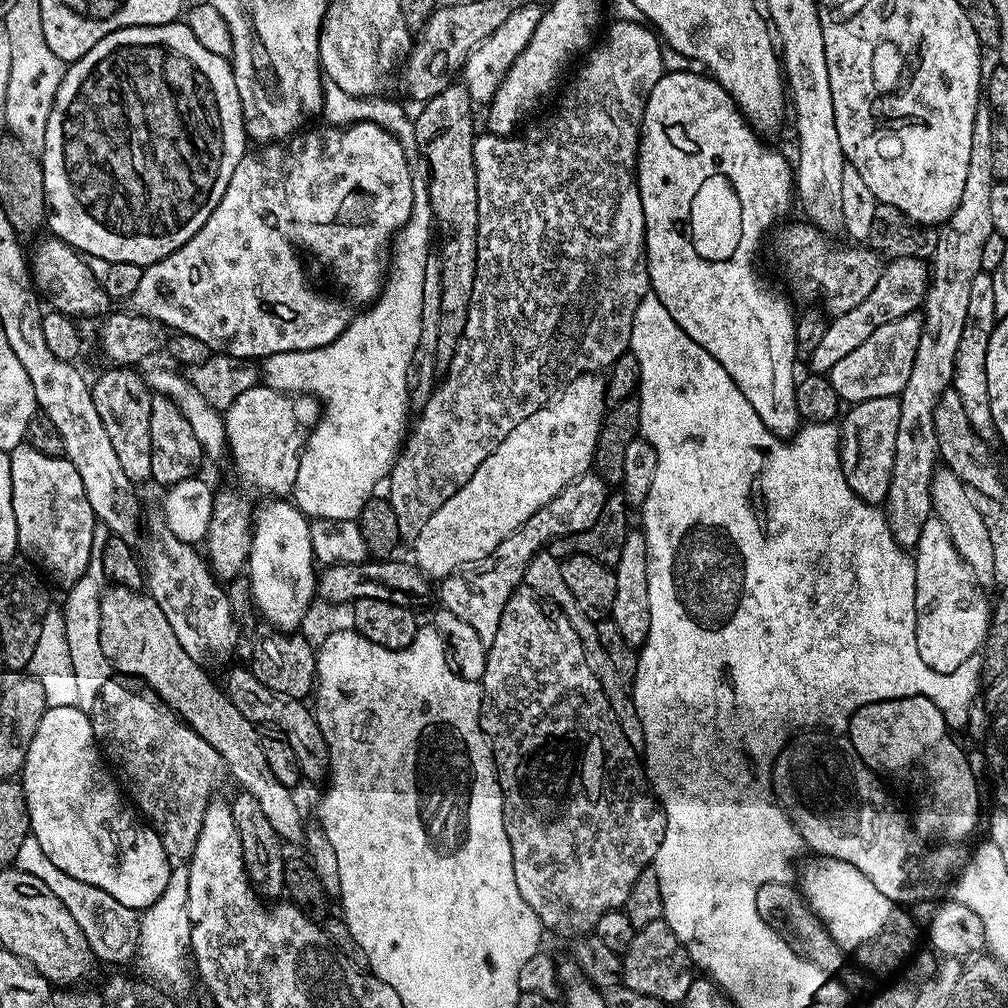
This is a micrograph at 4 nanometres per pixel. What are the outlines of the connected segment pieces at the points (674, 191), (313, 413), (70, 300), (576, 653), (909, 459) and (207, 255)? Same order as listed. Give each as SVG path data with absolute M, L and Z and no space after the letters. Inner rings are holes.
M665 71L664 76L658 78L658 82L654 82L654 90L650 90L648 99L644 102L644 121L640 127L640 151L636 154L635 174L644 211L644 256L648 259L648 282L651 291L662 302L662 306L666 306L666 310L670 310L670 318L674 318L674 322L678 322L682 331L691 340L698 342L698 346L702 346L702 350L706 350L706 354L715 358L722 366L722 370L726 370L726 374L730 374L730 378L738 386L738 390L742 390L746 402L750 402L750 406L754 406L754 414L757 420L763 422L765 430L771 432L773 436L792 438L795 437L802 424L796 405L797 313L792 312L791 306L788 305L789 297L787 295L779 296L778 293L771 292L770 289L760 285L760 280L756 277L756 268L752 263L756 260L756 251L760 248L760 239L763 238L764 231L766 231L766 236L769 229L777 223L777 221L775 222L776 216L786 215L788 207L794 204L794 168L789 157L787 160L782 153L767 148L760 141L763 139L758 135L756 129L744 119L744 115L740 113L740 107L734 102L732 95L719 82L707 74L696 72Z
M255 386L239 394L228 409L222 412L224 429L228 446L227 455L232 456L232 464L236 467L236 476L248 488L261 492L264 498L284 498L289 495L298 478L298 462L300 452L304 449L306 430L320 419L322 408L315 399L305 399L305 404L295 404L293 397L286 392L279 392L267 386Z
M55 238L47 239L30 252L32 283L36 285L36 291L55 311L63 312L68 318L96 315L99 317L107 313L110 308L110 298L102 287L97 273L95 276L88 269L89 261L64 241Z
M521 586L509 598L502 610L502 622L498 622L498 634L494 634L494 642L487 645L480 697L480 729L488 737L496 758L496 776L500 779L504 799L504 829L506 838L510 838L510 854L514 858L514 882L518 882L518 894L522 894L526 906L530 906L530 910L538 914L540 923L549 933L560 931L564 936L571 932L591 933L602 914L623 909L626 898L630 898L630 886L634 886L634 882L638 882L638 874L642 874L642 870L649 868L655 861L662 846L666 818L664 809L649 785L638 749L629 742L626 734L622 734L622 726L617 722L598 678L594 678L594 670L586 666L584 647L578 634L574 634L574 626L570 626L566 614L562 614L555 604L530 588Z
M987 106L977 107L974 118L974 138L970 138L970 167L966 173L966 190L962 190L962 198L954 214L944 221L939 229L940 237L935 237L930 257L930 279L922 301L922 319L924 329L918 342L918 350L914 354L914 366L910 370L910 378L898 397L900 417L898 418L898 434L894 442L894 470L890 474L888 497L884 499L883 511L888 517L888 526L893 538L905 550L915 549L918 534L922 534L922 526L933 515L932 511L932 475L935 474L940 460L938 438L934 434L934 410L940 401L940 395L950 387L954 374L954 354L958 350L958 341L962 338L962 326L966 326L966 305L970 303L970 285L981 271L982 246L986 246L986 238L990 238L992 219L990 218L990 190L998 183L994 174L994 166L990 162L990 142L992 141L992 110Z
M362 122L347 126L323 127L309 127L283 142L266 144L257 147L255 149L257 152L249 151L245 154L234 174L230 174L230 186L226 186L226 194L222 194L218 206L214 206L210 218L206 218L206 222L196 231L194 238L187 240L166 258L144 268L142 282L138 282L138 290L134 290L130 301L131 311L137 316L145 316L156 321L165 329L175 330L179 334L190 334L190 338L206 342L206 346L213 353L237 356L251 361L270 354L314 350L334 342L334 338L338 338L338 334L342 334L342 330L350 326L356 315L363 312L380 295L386 279L386 269L390 264L390 245L401 226L412 216L414 172L413 169L408 169L409 153L400 144L399 136L390 134L382 126Z

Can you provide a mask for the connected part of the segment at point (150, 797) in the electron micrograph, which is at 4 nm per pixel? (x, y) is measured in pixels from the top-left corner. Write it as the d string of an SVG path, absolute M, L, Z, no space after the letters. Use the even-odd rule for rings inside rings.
M112 674L98 690L90 715L94 738L105 761L110 765L127 799L158 834L162 850L166 850L169 861L191 860L198 834L202 830L202 818L217 795L216 787L226 780L224 760L218 750L214 750L214 746L210 746L196 731L188 727L150 685L133 676Z

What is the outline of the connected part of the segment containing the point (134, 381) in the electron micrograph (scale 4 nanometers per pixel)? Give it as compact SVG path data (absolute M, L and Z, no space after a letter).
M112 366L109 372L104 372L95 381L91 381L92 397L94 398L94 410L98 410L98 418L102 418L102 426L106 426L106 434L114 446L114 454L118 457L118 463L122 465L122 471L126 478L130 478L133 485L140 486L143 480L152 480L150 470L150 406L153 393L145 384L142 376L138 376L131 367Z

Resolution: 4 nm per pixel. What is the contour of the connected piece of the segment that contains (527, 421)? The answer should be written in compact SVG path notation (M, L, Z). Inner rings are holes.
M581 374L576 380L571 380L559 394L553 398L542 410L530 414L530 418L522 418L506 438L502 438L500 445L470 474L466 486L458 489L453 496L446 498L430 519L426 526L418 530L416 539L411 541L411 559L428 578L443 578L458 571L469 564L476 564L486 558L510 534L517 532L524 523L531 518L546 502L550 502L570 482L593 467L596 458L596 443L598 430L604 420L606 401L603 379L592 374Z

